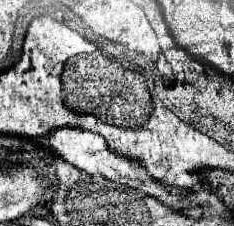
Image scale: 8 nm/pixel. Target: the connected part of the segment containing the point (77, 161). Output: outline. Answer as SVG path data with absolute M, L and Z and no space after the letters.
M57 128L57 130L51 130L45 138L43 138L45 146L51 148L59 158L67 160L69 164L77 166L79 170L85 170L87 174L101 174L109 180L115 180L115 182L121 182L121 184L127 184L143 194L149 194L157 200L161 200L163 204L167 204L169 208L185 208L185 206L195 206L195 204L201 204L201 206L207 206L207 200L209 200L209 194L207 192L197 192L197 194L191 194L191 196L185 196L185 198L175 198L171 192L167 192L153 176L149 176L149 172L145 172L145 168L135 162L135 160L129 160L129 158L123 158L123 156L117 156L117 152L109 152L105 140L101 140L101 136L93 134L93 132L85 132L85 130L77 130L77 128Z

